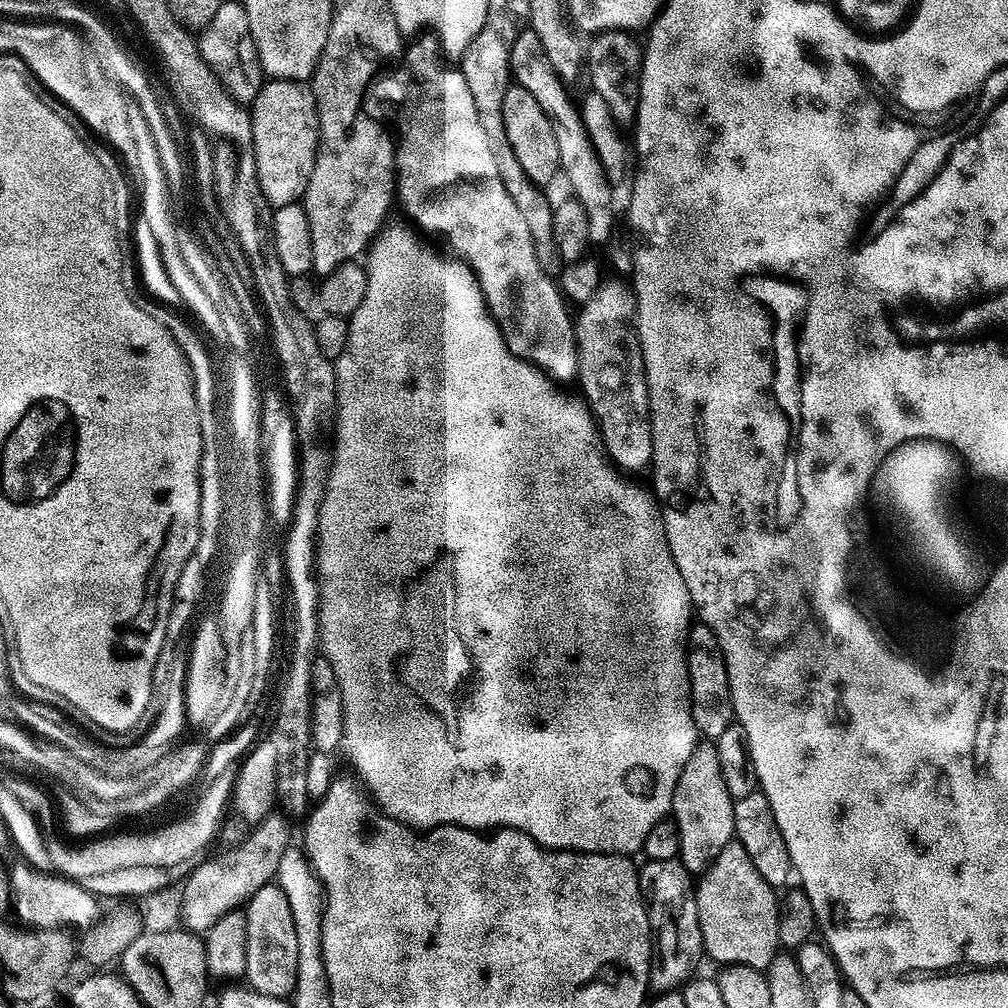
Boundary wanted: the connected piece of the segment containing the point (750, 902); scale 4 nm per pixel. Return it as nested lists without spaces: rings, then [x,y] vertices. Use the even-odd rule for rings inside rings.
[[[735,838],[722,846],[722,854],[702,874],[695,890],[703,955],[708,955],[716,966],[741,964],[761,970],[769,968],[782,948],[778,938],[778,892],[758,874],[754,862],[750,862],[746,850],[742,850]]]

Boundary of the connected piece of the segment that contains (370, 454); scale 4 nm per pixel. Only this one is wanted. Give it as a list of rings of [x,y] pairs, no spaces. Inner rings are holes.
[[[408,227],[409,229],[390,228],[387,229],[389,232],[384,238],[382,248],[373,247],[367,253],[366,298],[362,298],[362,306],[358,306],[358,310],[354,310],[354,314],[348,320],[346,350],[342,350],[340,357],[334,361],[336,375],[334,455],[332,469],[328,475],[328,489],[324,495],[323,506],[320,508],[316,563],[320,579],[319,647],[322,649],[323,659],[332,663],[342,694],[344,706],[342,752],[352,759],[357,772],[355,775],[367,785],[376,803],[389,816],[395,816],[396,819],[403,820],[405,824],[411,824],[417,830],[437,828],[440,824],[457,824],[460,828],[477,830],[516,828],[519,832],[525,832],[544,848],[557,852],[597,852],[598,854],[632,856],[643,849],[646,834],[650,834],[650,829],[671,813],[674,786],[678,786],[682,766],[686,766],[690,754],[698,743],[698,733],[690,710],[688,675],[685,672],[682,649],[682,639],[689,622],[693,619],[694,609],[690,594],[686,590],[686,582],[682,582],[682,574],[678,574],[678,564],[674,562],[670,554],[670,546],[666,542],[661,505],[657,503],[653,493],[647,487],[644,489],[634,484],[627,484],[624,481],[627,479],[617,472],[608,457],[604,455],[604,444],[600,441],[600,432],[596,428],[592,413],[588,411],[587,403],[560,396],[556,393],[554,388],[556,386],[539,369],[512,355],[505,346],[495,321],[487,314],[479,285],[471,271],[463,263],[453,262],[451,259],[442,260],[435,256],[420,244],[421,237],[411,227]]]

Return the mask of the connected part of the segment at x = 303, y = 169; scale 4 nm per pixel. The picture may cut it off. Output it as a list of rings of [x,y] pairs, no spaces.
[[[269,79],[256,99],[251,101],[252,145],[256,155],[258,182],[262,182],[262,194],[266,194],[273,209],[297,203],[303,197],[314,170],[316,150],[320,147],[320,119],[316,113],[316,96],[307,83],[299,80]]]

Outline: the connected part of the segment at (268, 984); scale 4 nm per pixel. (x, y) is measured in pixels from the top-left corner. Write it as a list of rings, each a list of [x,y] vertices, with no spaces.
[[[269,882],[246,901],[246,950],[244,951],[244,976],[247,987],[258,994],[287,997],[296,984],[298,960],[298,940],[295,937],[294,917],[290,915],[290,902],[286,902],[286,894],[282,894],[280,885]]]

